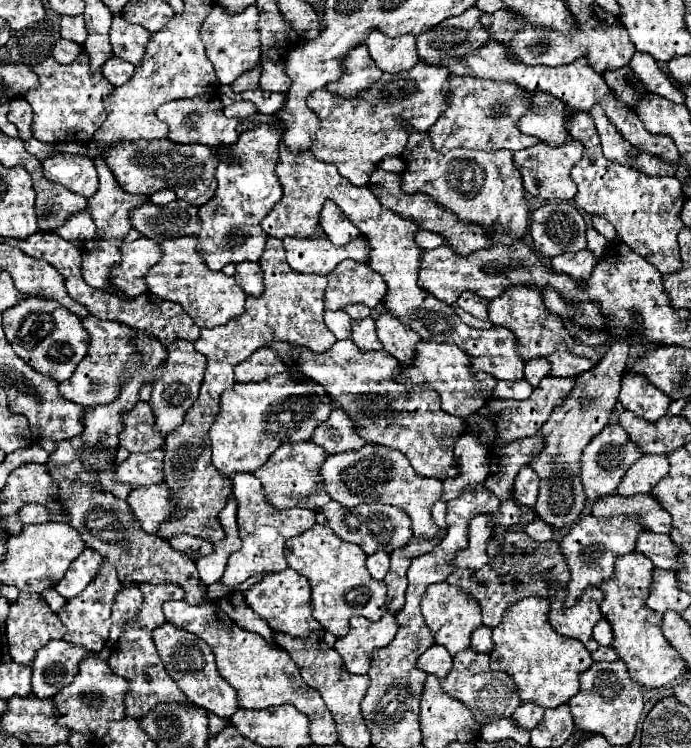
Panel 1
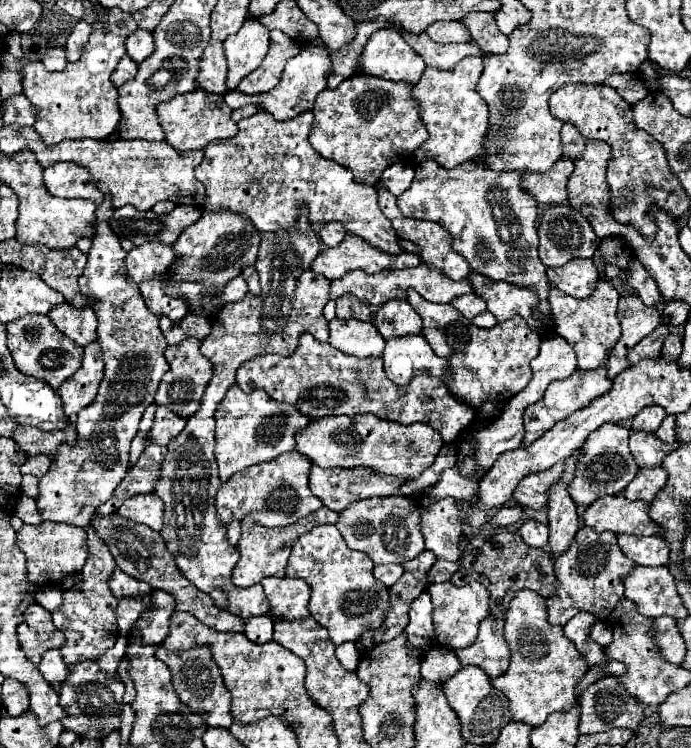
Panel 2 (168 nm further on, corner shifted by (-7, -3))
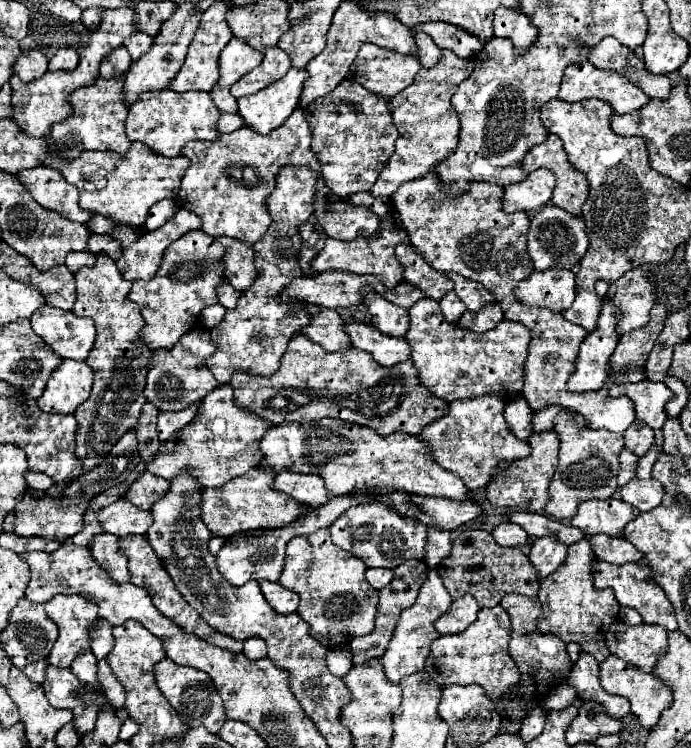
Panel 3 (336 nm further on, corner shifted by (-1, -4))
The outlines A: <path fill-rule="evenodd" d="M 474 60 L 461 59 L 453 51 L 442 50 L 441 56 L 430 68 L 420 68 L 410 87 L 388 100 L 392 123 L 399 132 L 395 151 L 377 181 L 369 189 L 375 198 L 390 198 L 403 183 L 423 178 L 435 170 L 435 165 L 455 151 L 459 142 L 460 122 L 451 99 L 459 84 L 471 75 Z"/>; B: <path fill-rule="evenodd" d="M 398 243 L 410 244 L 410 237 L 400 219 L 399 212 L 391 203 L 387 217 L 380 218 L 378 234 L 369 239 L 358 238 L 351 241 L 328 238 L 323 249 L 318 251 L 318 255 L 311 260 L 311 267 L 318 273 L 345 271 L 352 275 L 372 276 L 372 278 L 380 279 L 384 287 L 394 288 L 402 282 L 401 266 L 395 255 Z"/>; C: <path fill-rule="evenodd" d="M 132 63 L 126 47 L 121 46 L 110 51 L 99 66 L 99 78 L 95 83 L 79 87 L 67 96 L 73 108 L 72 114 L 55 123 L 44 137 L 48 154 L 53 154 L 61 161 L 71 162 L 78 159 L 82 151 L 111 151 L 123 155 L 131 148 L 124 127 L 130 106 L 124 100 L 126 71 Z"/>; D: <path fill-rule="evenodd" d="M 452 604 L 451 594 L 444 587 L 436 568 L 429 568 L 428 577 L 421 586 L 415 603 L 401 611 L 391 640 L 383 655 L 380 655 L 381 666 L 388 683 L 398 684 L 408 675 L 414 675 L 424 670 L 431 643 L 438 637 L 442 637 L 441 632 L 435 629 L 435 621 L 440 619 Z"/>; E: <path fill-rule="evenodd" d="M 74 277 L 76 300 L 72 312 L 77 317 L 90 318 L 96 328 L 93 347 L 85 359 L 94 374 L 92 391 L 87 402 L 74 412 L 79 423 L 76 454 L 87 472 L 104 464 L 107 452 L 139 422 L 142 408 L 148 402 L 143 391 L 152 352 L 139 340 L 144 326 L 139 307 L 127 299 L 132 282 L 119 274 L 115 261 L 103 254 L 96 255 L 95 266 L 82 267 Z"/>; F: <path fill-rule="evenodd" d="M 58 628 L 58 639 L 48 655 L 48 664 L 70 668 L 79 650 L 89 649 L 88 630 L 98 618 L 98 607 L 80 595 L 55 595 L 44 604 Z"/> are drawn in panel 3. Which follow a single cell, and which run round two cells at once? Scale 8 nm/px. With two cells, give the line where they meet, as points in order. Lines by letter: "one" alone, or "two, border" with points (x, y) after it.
A: one
B: one
C: two, border (125, 74), (109, 78), (99, 76)
D: one
E: one
F: one

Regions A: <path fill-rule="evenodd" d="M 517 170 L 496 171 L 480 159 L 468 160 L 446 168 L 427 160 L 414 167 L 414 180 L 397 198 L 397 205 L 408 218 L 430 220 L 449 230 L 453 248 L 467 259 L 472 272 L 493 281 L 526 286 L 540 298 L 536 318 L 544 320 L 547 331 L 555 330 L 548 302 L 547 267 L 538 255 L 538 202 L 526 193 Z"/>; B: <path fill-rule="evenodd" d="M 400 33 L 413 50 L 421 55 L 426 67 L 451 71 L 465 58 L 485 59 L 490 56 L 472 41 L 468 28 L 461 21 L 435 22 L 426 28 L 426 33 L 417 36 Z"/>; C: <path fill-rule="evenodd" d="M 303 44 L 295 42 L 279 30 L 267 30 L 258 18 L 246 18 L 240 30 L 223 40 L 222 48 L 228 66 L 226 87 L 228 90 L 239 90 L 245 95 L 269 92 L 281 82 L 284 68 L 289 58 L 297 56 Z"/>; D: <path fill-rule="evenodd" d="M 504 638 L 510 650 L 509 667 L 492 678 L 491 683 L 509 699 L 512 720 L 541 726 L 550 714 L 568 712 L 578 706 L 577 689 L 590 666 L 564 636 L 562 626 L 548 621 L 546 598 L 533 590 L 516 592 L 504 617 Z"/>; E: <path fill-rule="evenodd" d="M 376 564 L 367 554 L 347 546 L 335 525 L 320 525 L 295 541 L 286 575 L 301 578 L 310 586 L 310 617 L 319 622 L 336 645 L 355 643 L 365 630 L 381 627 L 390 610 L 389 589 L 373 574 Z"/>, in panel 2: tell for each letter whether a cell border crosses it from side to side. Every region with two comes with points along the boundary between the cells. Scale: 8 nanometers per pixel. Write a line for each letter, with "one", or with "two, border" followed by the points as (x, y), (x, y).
A: one
B: two, border (426, 32), (437, 43), (446, 44), (471, 41)
C: two, border (270, 31), (268, 33), (268, 49), (263, 61), (236, 86), (237, 88)
D: one
E: one

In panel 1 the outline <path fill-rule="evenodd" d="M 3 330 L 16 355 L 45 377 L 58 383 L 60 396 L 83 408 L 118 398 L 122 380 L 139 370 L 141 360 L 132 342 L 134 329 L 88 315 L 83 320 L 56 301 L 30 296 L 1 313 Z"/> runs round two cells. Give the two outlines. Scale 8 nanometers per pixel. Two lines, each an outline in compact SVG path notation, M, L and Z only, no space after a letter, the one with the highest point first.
M30 296L1 313L3 330L16 355L45 377L58 384L70 379L80 360L86 356L89 335L82 327L82 320L56 301Z
M92 315L82 320L82 327L89 335L88 352L80 360L70 379L58 384L58 392L67 401L83 408L111 403L118 398L122 380L139 370L141 366L139 354L131 338L134 329L123 323L98 319Z

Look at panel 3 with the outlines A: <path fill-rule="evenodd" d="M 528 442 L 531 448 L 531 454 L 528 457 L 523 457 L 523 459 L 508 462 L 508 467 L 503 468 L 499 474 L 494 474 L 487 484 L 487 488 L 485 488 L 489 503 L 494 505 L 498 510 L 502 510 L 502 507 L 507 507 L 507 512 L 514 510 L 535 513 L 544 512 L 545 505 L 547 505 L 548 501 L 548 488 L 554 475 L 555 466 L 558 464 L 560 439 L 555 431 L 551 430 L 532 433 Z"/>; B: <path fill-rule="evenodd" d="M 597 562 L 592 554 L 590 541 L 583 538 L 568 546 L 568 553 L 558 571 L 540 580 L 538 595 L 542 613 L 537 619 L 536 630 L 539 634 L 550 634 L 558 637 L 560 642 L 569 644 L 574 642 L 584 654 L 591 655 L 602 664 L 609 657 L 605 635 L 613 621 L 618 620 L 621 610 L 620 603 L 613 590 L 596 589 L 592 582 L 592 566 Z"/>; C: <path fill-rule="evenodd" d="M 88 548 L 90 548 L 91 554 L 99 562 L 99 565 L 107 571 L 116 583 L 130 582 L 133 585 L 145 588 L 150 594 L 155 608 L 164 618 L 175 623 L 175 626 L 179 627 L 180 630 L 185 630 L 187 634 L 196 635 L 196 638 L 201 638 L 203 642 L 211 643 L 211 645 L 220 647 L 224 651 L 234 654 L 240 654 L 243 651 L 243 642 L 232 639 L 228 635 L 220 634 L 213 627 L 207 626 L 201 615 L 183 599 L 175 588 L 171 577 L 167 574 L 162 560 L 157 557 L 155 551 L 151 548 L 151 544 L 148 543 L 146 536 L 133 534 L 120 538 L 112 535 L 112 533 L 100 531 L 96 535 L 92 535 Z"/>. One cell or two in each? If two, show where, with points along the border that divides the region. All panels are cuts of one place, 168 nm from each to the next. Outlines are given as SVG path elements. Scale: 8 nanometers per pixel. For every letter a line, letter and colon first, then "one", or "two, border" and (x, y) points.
A: one
B: one
C: two, border (119, 537), (120, 551), (127, 558), (127, 570), (131, 576), (130, 581)

